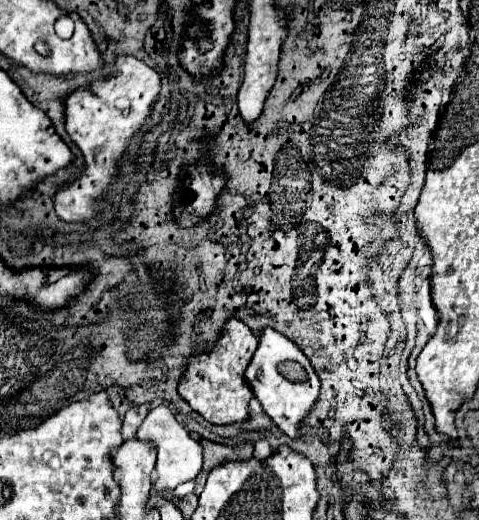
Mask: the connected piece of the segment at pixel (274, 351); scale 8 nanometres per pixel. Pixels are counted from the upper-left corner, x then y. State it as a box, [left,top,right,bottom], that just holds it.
[245,327,319,439]

